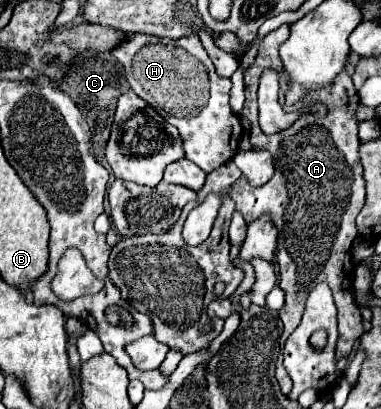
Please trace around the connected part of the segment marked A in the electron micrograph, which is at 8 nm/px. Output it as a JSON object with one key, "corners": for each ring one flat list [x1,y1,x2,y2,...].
{"corners":[[281,25,273,33,267,33,259,41,255,63,243,71,245,77,245,107,241,111,241,119,251,123,251,145,253,149,265,149,271,153,275,161,275,175,261,187,249,185,247,177,239,177,231,187,231,197,237,205,237,211,245,217,245,223,259,219,269,213,269,219,279,229,279,247,277,247,277,263,279,263,279,287,285,291,287,301,279,311,285,331,281,335,281,345,295,331,301,321,303,307,307,301,307,293,319,281,329,283,333,291,333,299,337,305,339,319,339,341,337,341,337,361,347,357,353,351,355,341,363,333,361,313,353,301,353,261,351,261,351,243,357,237,355,217,365,203,365,179,363,165,359,159,359,139,357,139,357,117,355,111,359,107,357,91,351,83,347,71,343,71,331,89,322,89,310,93,303,100,291,106,283,105,284,111,301,112,302,108,319,102,327,105,325,117,316,117,305,113,299,117,289,129,279,131,275,135,261,133,257,125,257,87,265,69,279,72,280,101,284,102,285,91,289,87,289,79,283,72,282,61,279,61,279,45,289,37,289,25]]}

